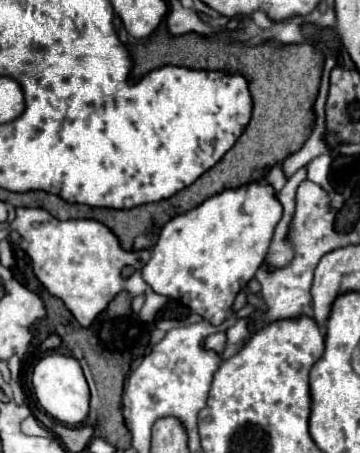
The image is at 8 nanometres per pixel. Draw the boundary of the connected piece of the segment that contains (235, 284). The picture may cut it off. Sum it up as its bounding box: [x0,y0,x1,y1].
[142,182,282,326]

